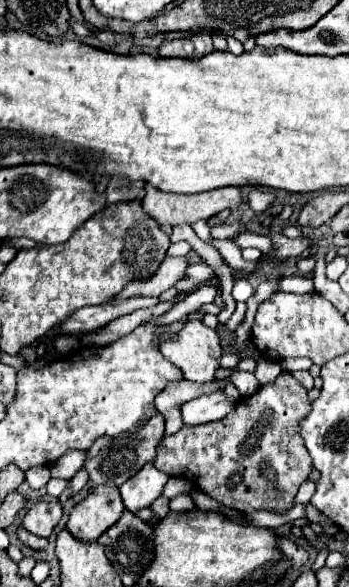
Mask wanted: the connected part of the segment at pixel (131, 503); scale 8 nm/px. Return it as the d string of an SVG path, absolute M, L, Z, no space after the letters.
M153 463L143 465L137 475L127 479L119 489L123 503L129 511L137 511L141 507L149 507L163 491L163 485L167 483L169 475L159 471Z

